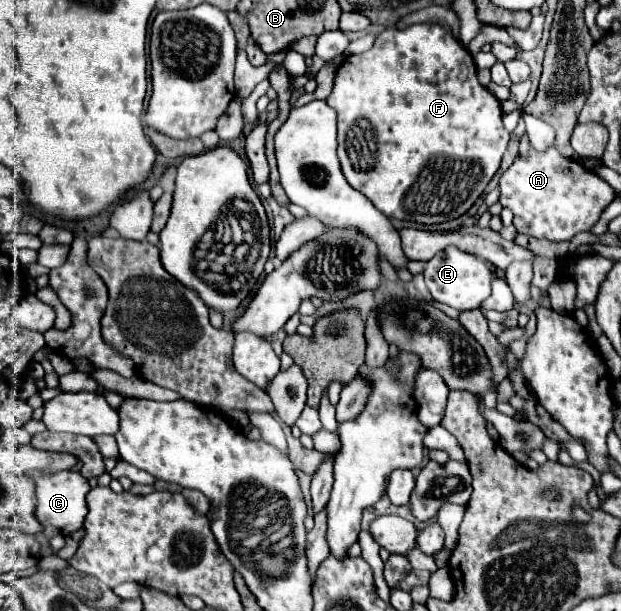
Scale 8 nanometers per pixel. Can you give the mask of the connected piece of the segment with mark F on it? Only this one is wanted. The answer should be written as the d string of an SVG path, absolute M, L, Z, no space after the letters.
M413 24L405 30L397 30L397 28L387 28L377 36L377 44L367 50L365 54L355 54L355 56L347 56L343 60L343 64L337 70L337 78L335 78L335 88L331 92L331 96L327 98L327 104L331 104L331 108L337 110L337 154L341 160L341 170L345 180L359 190L361 194L365 194L373 206L383 212L387 218L397 218L403 222L419 222L419 224L441 224L453 218L463 216L473 204L475 200L483 194L485 186L489 184L489 180L495 176L495 172L499 170L501 158L507 150L507 142L509 142L509 132L503 128L501 122L501 108L497 98L479 84L477 80L477 68L473 64L471 54L467 52L467 48L453 38L443 26L439 24Z

